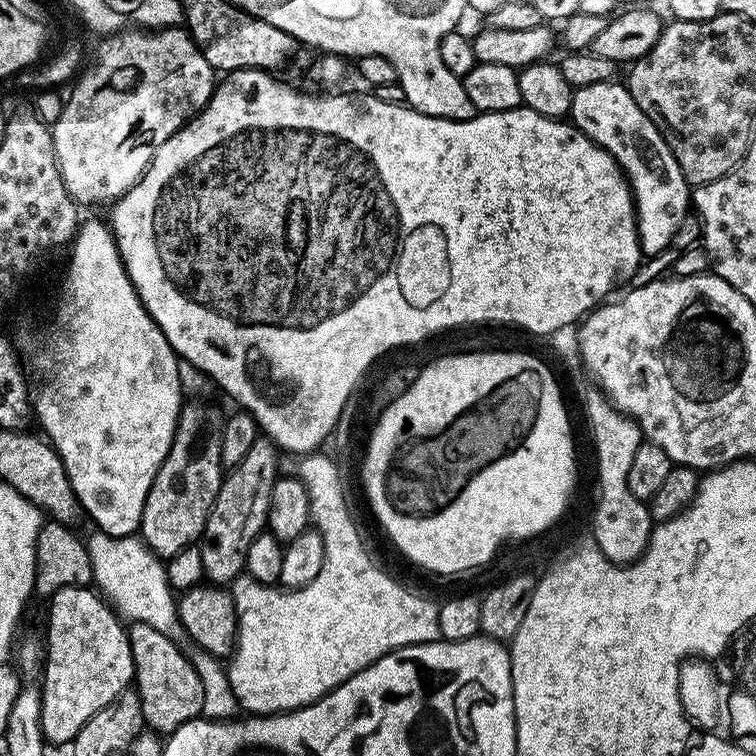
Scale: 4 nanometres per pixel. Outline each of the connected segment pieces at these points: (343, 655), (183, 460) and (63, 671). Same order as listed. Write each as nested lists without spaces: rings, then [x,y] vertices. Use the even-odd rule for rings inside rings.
[[[317,450],[299,459],[298,479],[306,486],[312,503],[310,520],[322,534],[326,546],[326,558],[318,578],[291,590],[259,584],[251,578],[241,578],[230,588],[236,603],[236,650],[227,665],[228,677],[241,709],[253,716],[275,716],[278,712],[305,708],[395,648],[429,644],[431,640],[441,639],[439,607],[435,603],[432,605],[426,597],[403,588],[394,577],[376,568],[375,562],[368,557],[368,548],[348,509],[348,496],[344,493],[340,468],[335,464],[337,461],[329,456],[324,450]]]
[[[192,400],[183,405],[178,418],[178,426],[174,430],[174,442],[150,486],[150,494],[146,498],[146,506],[142,510],[138,535],[150,551],[161,558],[178,554],[183,548],[195,545],[204,535],[206,518],[212,509],[214,498],[220,489],[220,481],[226,475],[222,464],[222,430],[225,413],[220,413],[208,400]]]
[[[75,584],[55,592],[47,604],[48,640],[46,636],[42,665],[44,684],[39,685],[42,734],[49,745],[68,746],[78,730],[82,730],[102,706],[110,706],[122,690],[130,687],[136,667],[125,625],[99,591]]]

